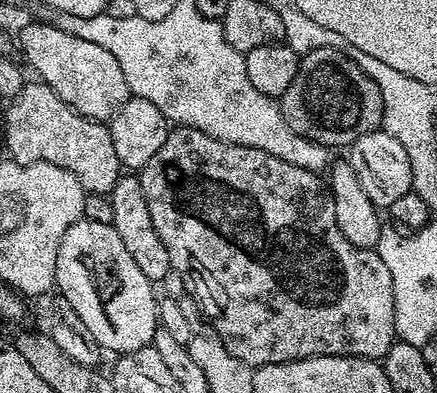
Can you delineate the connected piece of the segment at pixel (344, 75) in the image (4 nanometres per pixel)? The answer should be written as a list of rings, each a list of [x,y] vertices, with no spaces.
[[[314,48],[312,52],[302,53],[297,70],[297,78],[289,85],[289,90],[278,101],[285,122],[289,122],[294,135],[304,136],[315,144],[344,144],[350,146],[357,138],[370,132],[380,131],[383,123],[383,102],[377,82],[363,72],[357,62],[350,59],[346,52],[335,48]]]

